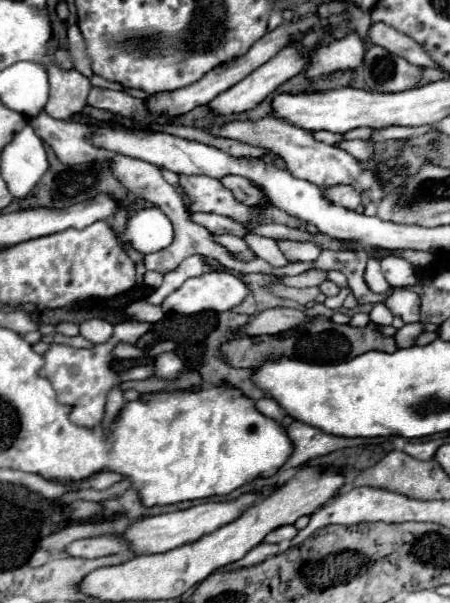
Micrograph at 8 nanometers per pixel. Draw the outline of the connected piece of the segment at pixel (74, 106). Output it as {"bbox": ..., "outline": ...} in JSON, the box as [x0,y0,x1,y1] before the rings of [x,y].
{"bbox":[45,65,89,119],"outline":[[[49,65],[51,97],[45,111],[55,119],[71,119],[71,115],[81,113],[87,107],[89,79],[79,71],[63,71],[57,65]]]}

